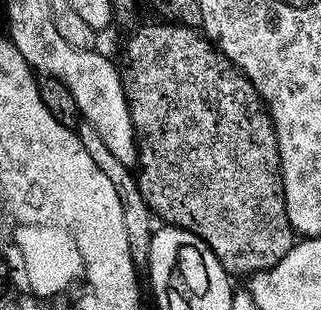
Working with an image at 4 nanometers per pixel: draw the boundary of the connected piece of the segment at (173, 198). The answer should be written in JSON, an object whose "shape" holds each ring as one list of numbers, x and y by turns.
{"shape":[[158,23,136,27,130,33,123,64,121,60,123,89,138,140,137,179,144,202,160,221,197,234,227,273,265,271,281,261,297,241,285,210,275,126,251,79,206,35,185,24]]}

